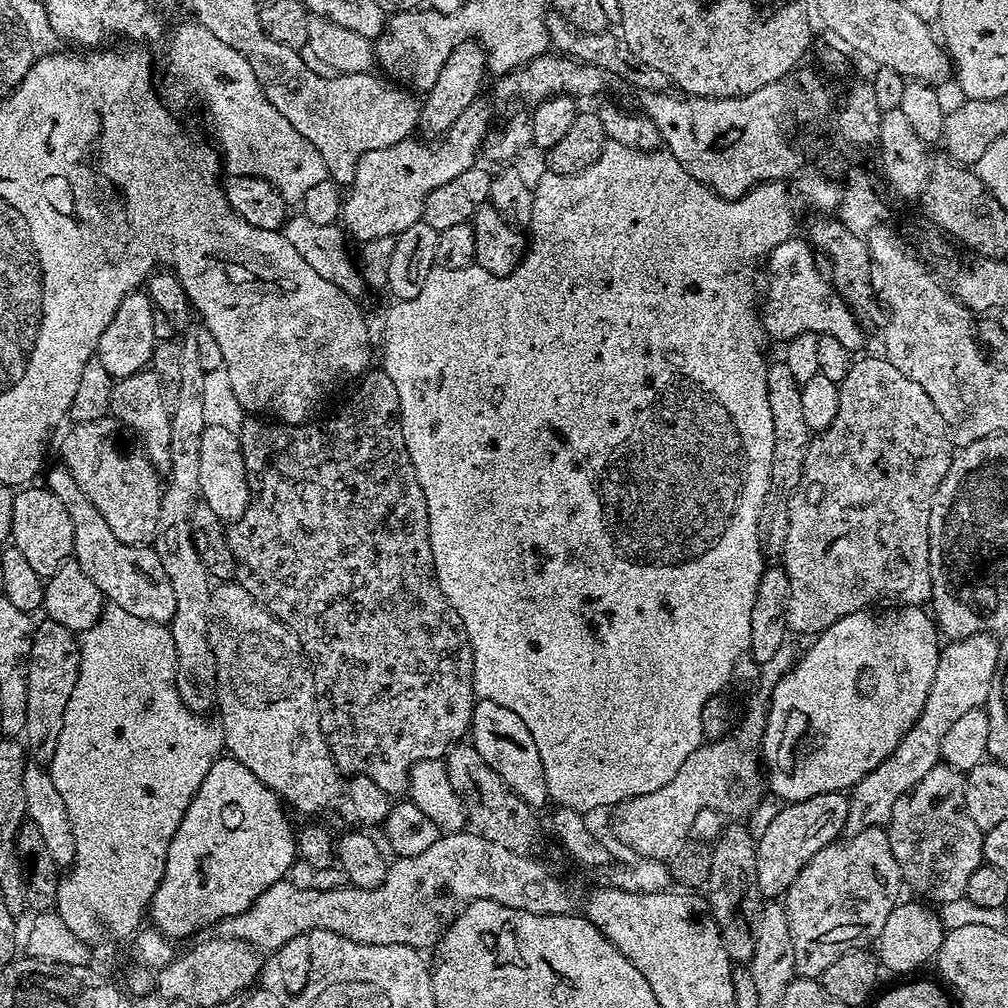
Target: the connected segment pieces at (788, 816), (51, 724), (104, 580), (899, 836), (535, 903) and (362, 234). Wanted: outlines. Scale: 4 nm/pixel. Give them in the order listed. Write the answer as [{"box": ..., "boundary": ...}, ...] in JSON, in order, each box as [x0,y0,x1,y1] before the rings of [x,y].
[{"box":[755,792,848,900],"boundary":[[[827,792],[810,799],[791,801],[781,808],[755,843],[757,888],[759,895],[766,900],[783,897],[801,870],[809,864],[810,858],[844,832],[848,796],[844,792]]]},{"box":[22,618,80,765],"boundary":[[[47,618],[35,625],[28,663],[28,685],[26,686],[26,726],[22,743],[31,763],[51,765],[54,750],[58,750],[58,734],[62,734],[66,702],[74,694],[80,669],[80,642],[77,633],[58,626],[58,622]]]},{"box":[46,466,174,625],"boundary":[[[63,466],[49,467],[46,487],[52,491],[54,498],[66,506],[66,514],[70,514],[70,522],[74,526],[74,542],[72,543],[72,556],[98,586],[98,590],[111,603],[122,606],[126,614],[134,614],[134,618],[142,618],[146,622],[171,625],[174,618],[174,586],[170,586],[170,578],[166,570],[162,570],[162,562],[158,558],[155,547],[142,544],[127,544],[114,538],[114,530],[106,526],[106,518],[94,510],[94,502],[82,494],[78,482],[70,474],[70,470]]]},{"box":[886,763,984,906],"boundary":[[[946,763],[935,764],[922,782],[918,782],[903,796],[892,808],[892,819],[886,825],[890,838],[890,850],[900,867],[903,883],[908,884],[925,901],[933,905],[943,906],[955,900],[965,899],[964,891],[966,882],[970,882],[970,874],[978,870],[984,858],[984,833],[970,822],[970,814],[964,805],[964,777],[965,773],[959,772]]]},{"box":[223,832,573,954],"boundary":[[[446,832],[441,834],[427,850],[417,856],[401,856],[388,865],[386,878],[377,888],[341,886],[330,890],[302,890],[286,878],[274,882],[242,914],[223,921],[223,935],[234,940],[244,940],[264,954],[275,953],[290,938],[303,936],[314,930],[330,930],[354,942],[374,946],[410,946],[417,950],[435,949],[446,925],[466,904],[476,900],[493,900],[514,910],[526,910],[543,916],[566,916],[573,911],[572,896],[568,888],[544,864],[532,860],[531,855],[519,856],[506,846],[498,846],[476,832]]]},{"box":[342,103,489,242],"boundary":[[[474,103],[443,133],[437,144],[423,144],[417,138],[394,142],[382,150],[370,150],[358,158],[354,182],[347,185],[342,200],[342,227],[356,242],[367,242],[396,236],[406,226],[414,226],[424,219],[424,203],[438,186],[451,182],[477,163],[476,151],[481,151],[489,135],[488,112]]]}]

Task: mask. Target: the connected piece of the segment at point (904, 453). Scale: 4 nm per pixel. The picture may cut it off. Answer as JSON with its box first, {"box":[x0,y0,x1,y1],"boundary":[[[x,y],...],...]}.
{"box":[782,355,954,637],"boundary":[[[879,355],[868,356],[865,360],[857,359],[850,366],[846,378],[838,386],[840,401],[838,414],[834,422],[823,432],[813,435],[806,450],[806,466],[802,466],[802,478],[796,487],[796,495],[788,500],[790,510],[790,530],[786,534],[786,546],[782,553],[782,567],[790,578],[790,598],[786,610],[786,622],[789,633],[797,632],[800,636],[815,637],[825,632],[838,618],[846,618],[846,614],[865,611],[869,606],[880,606],[883,600],[892,606],[924,606],[932,599],[932,583],[930,582],[930,506],[934,494],[938,494],[938,486],[942,486],[942,478],[952,465],[954,441],[948,431],[942,414],[938,414],[938,406],[930,402],[930,394],[918,386],[918,382],[910,382],[902,370]]]}

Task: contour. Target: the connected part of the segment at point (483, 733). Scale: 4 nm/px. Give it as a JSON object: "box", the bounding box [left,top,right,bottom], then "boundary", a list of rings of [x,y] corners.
{"box":[470,699,549,810],"boundary":[[[477,699],[472,706],[472,726],[470,742],[482,754],[482,762],[506,782],[506,786],[522,802],[540,810],[543,804],[549,803],[546,786],[546,770],[542,770],[542,758],[538,758],[538,746],[534,746],[534,734],[526,730],[526,722],[514,714],[514,710],[506,710],[506,706],[498,706],[498,702]]]}

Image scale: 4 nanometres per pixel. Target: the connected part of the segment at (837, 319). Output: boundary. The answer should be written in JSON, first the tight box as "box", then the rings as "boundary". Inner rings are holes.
{"box":[758,238,864,354],"boundary":[[[793,238],[774,246],[774,250],[768,253],[766,261],[766,272],[768,268],[768,289],[764,292],[764,309],[761,307],[758,312],[758,324],[772,340],[787,342],[795,336],[801,336],[807,332],[817,334],[827,334],[838,338],[842,346],[846,346],[849,352],[856,354],[864,344],[864,332],[860,329],[860,324],[856,321],[856,316],[850,305],[841,298],[836,289],[832,287],[832,281],[827,275],[820,273],[820,268],[816,265],[818,261],[817,253],[811,243]]]}

